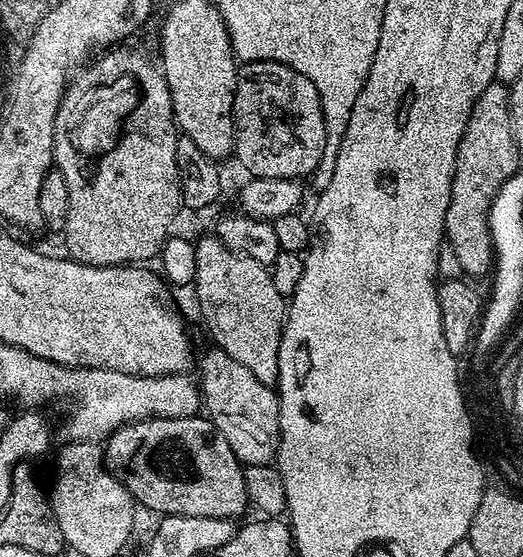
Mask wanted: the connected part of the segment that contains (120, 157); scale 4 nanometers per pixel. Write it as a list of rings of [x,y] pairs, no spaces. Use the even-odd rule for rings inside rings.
[[[151,65],[145,66],[139,72],[138,77],[140,77],[141,88],[139,87],[139,90],[141,93],[137,98],[137,103],[123,125],[122,134],[118,138],[118,142],[111,150],[99,156],[99,159],[95,162],[99,163],[94,168],[90,167],[89,163],[91,162],[87,156],[82,156],[79,151],[74,149],[70,141],[62,139],[62,125],[55,125],[54,149],[52,150],[53,164],[57,170],[63,173],[66,179],[66,187],[69,190],[69,208],[67,209],[66,225],[62,232],[62,238],[64,238],[68,249],[67,254],[82,264],[90,264],[95,267],[114,267],[132,264],[138,265],[149,262],[148,259],[150,258],[152,260],[157,258],[161,248],[164,247],[165,241],[173,232],[174,228],[172,227],[176,221],[178,211],[182,209],[183,199],[181,197],[180,174],[177,167],[177,141],[180,133],[173,113],[173,98],[170,97],[169,83],[166,81],[163,72],[159,68],[152,68]]]

